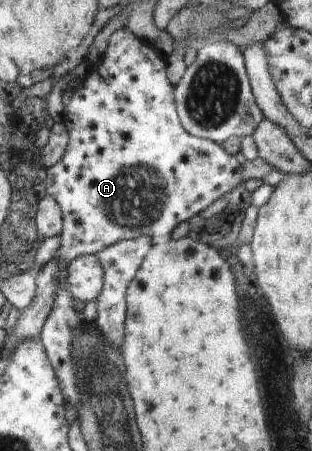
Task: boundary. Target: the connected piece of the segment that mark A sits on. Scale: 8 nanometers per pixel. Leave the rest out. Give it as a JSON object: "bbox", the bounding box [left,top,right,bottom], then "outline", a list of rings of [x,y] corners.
{"bbox":[39,25,243,423],"outline":[[[127,25],[123,26],[122,28],[115,30],[108,41],[107,48],[105,49],[104,53],[101,55],[99,58],[99,61],[95,65],[91,65],[87,69],[87,73],[82,77],[83,79],[83,87],[80,88],[75,88],[72,92],[73,94],[71,95],[71,99],[69,99],[69,103],[67,103],[67,106],[65,107],[64,111],[66,112],[66,118],[67,122],[64,123],[66,125],[67,131],[68,131],[68,144],[67,144],[67,149],[65,149],[65,153],[63,154],[63,157],[55,164],[52,165],[52,167],[48,167],[46,169],[46,178],[44,179],[44,185],[45,185],[45,194],[49,194],[51,197],[56,198],[56,201],[60,204],[60,209],[63,211],[63,231],[60,233],[60,244],[58,247],[58,250],[56,251],[56,257],[58,258],[58,265],[60,266],[60,270],[57,276],[57,285],[56,285],[56,292],[55,292],[55,297],[52,303],[52,306],[50,307],[49,313],[47,314],[45,323],[43,324],[43,327],[41,328],[41,331],[39,333],[39,341],[42,343],[44,346],[44,350],[48,354],[49,361],[52,362],[53,369],[56,372],[56,378],[60,382],[60,390],[61,393],[64,394],[64,398],[69,402],[69,405],[71,407],[74,407],[75,411],[78,413],[78,423],[79,421],[79,413],[82,411],[82,389],[80,388],[80,385],[78,384],[78,371],[76,369],[76,361],[74,360],[74,355],[73,355],[73,341],[74,341],[74,328],[77,328],[81,323],[81,318],[82,315],[79,314],[75,310],[75,298],[72,296],[72,293],[70,292],[70,287],[68,286],[68,265],[70,262],[76,259],[76,257],[79,256],[85,256],[88,254],[91,255],[96,255],[96,253],[99,253],[102,249],[105,249],[105,247],[109,247],[110,245],[116,244],[117,242],[122,242],[123,240],[134,240],[137,239],[138,237],[141,236],[151,236],[152,239],[161,237],[162,235],[167,235],[167,233],[170,233],[179,225],[179,223],[183,223],[183,221],[187,221],[190,217],[193,217],[194,215],[197,215],[198,213],[201,213],[204,211],[205,208],[213,201],[215,201],[217,198],[221,197],[222,195],[227,195],[229,191],[231,191],[234,187],[237,187],[243,179],[243,174],[241,173],[241,165],[237,162],[237,159],[235,156],[232,156],[231,154],[228,154],[222,147],[219,145],[217,142],[211,141],[211,140],[206,140],[206,139],[201,139],[198,137],[193,137],[192,134],[188,132],[184,128],[184,126],[181,125],[180,122],[180,116],[178,113],[178,109],[176,108],[175,105],[175,98],[174,98],[174,88],[175,88],[175,83],[174,80],[170,79],[167,77],[167,61],[165,59],[159,59],[159,53],[157,53],[157,49],[153,47],[153,43],[150,42],[149,40],[146,40],[145,38],[138,38],[136,34],[134,34],[128,27]]]}

